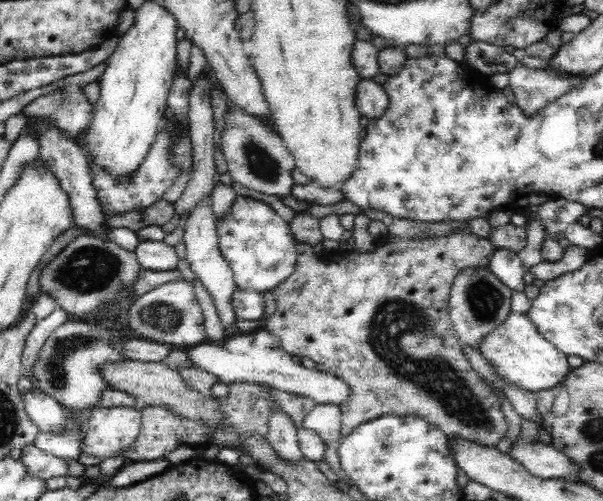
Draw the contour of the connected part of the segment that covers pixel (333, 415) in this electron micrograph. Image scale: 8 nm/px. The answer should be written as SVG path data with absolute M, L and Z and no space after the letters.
M316 404L308 413L304 420L304 426L308 430L317 432L324 440L326 445L325 459L330 468L334 470L339 479L347 480L346 475L340 468L338 462L338 442L340 436L341 410L337 404Z

